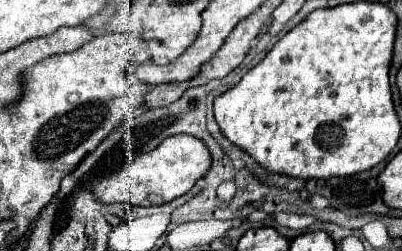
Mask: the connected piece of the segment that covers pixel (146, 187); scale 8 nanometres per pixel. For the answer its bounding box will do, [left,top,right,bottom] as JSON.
[90,136,212,206]

